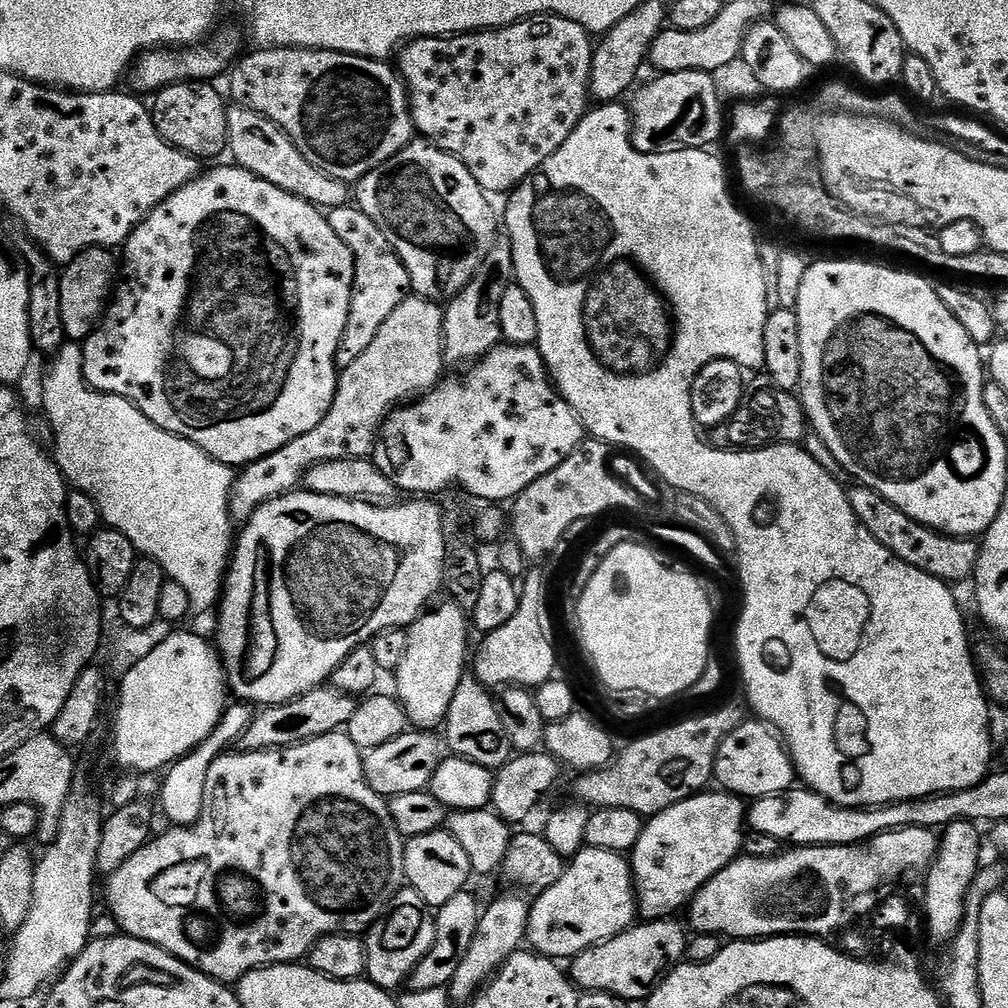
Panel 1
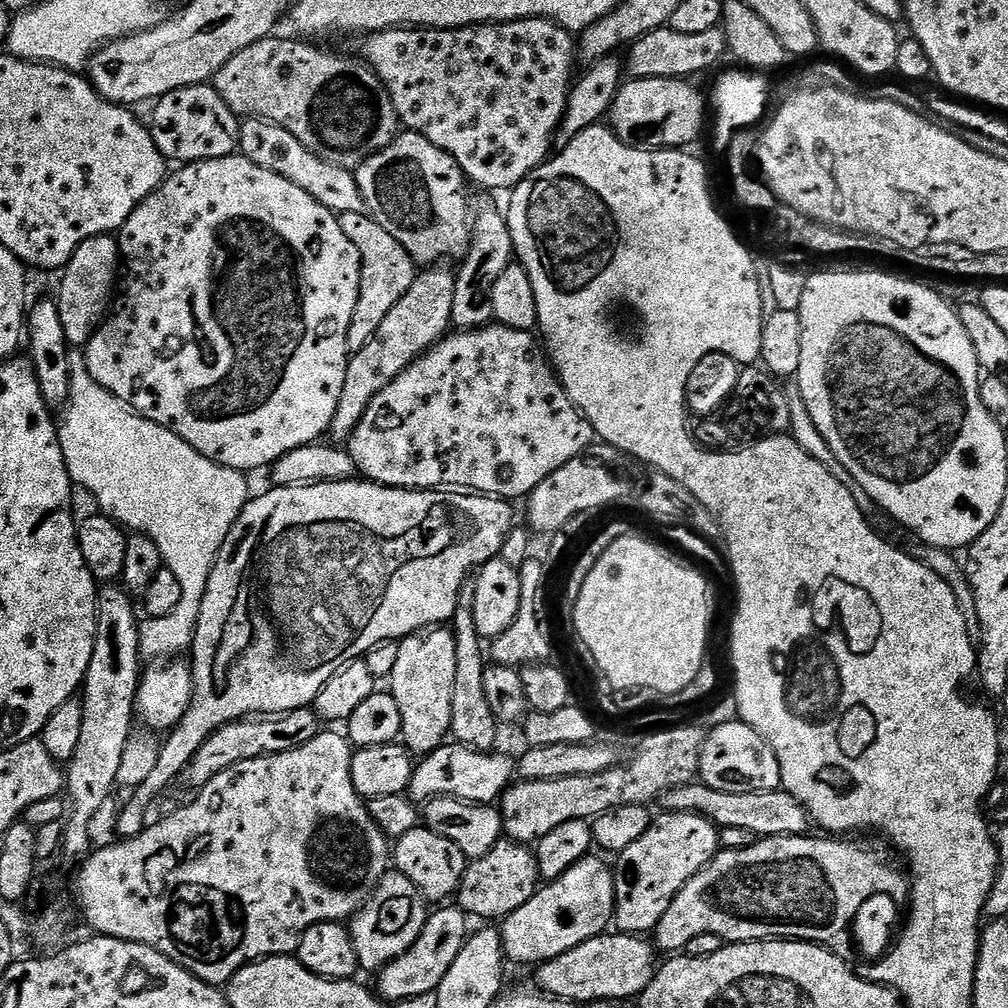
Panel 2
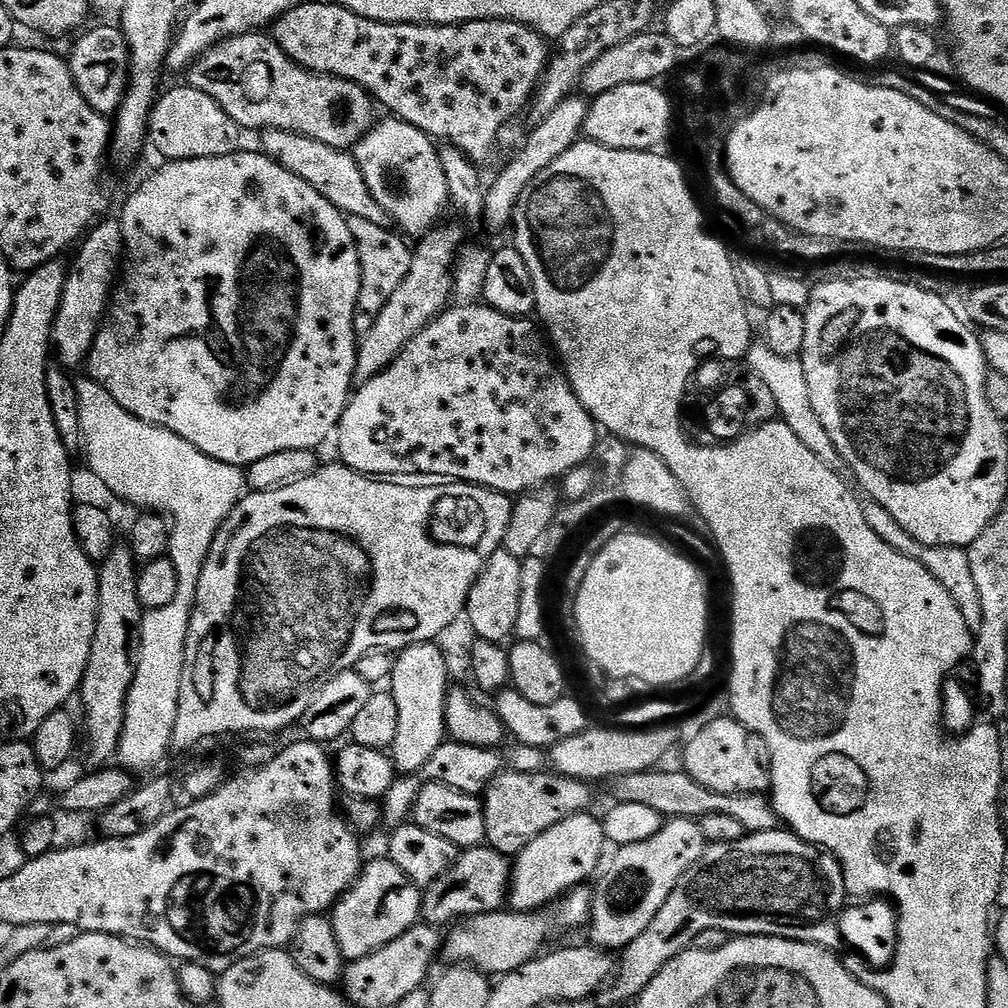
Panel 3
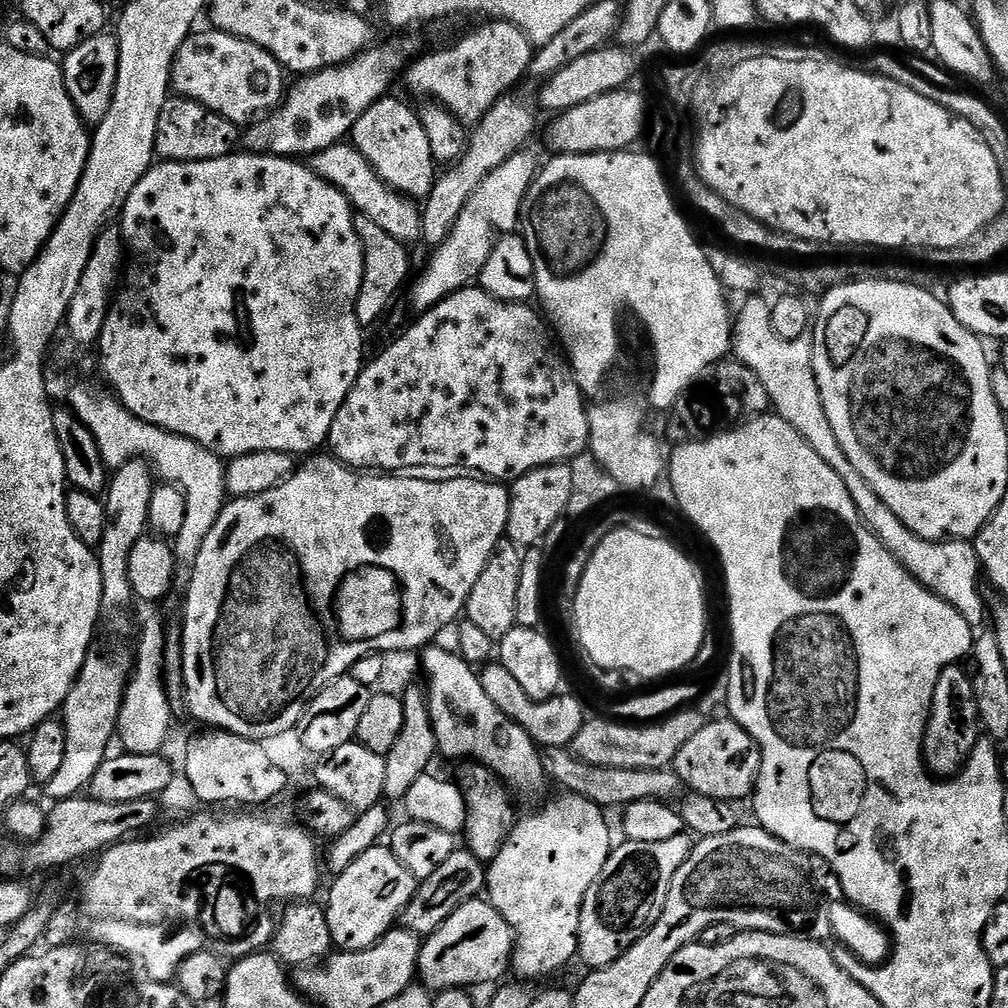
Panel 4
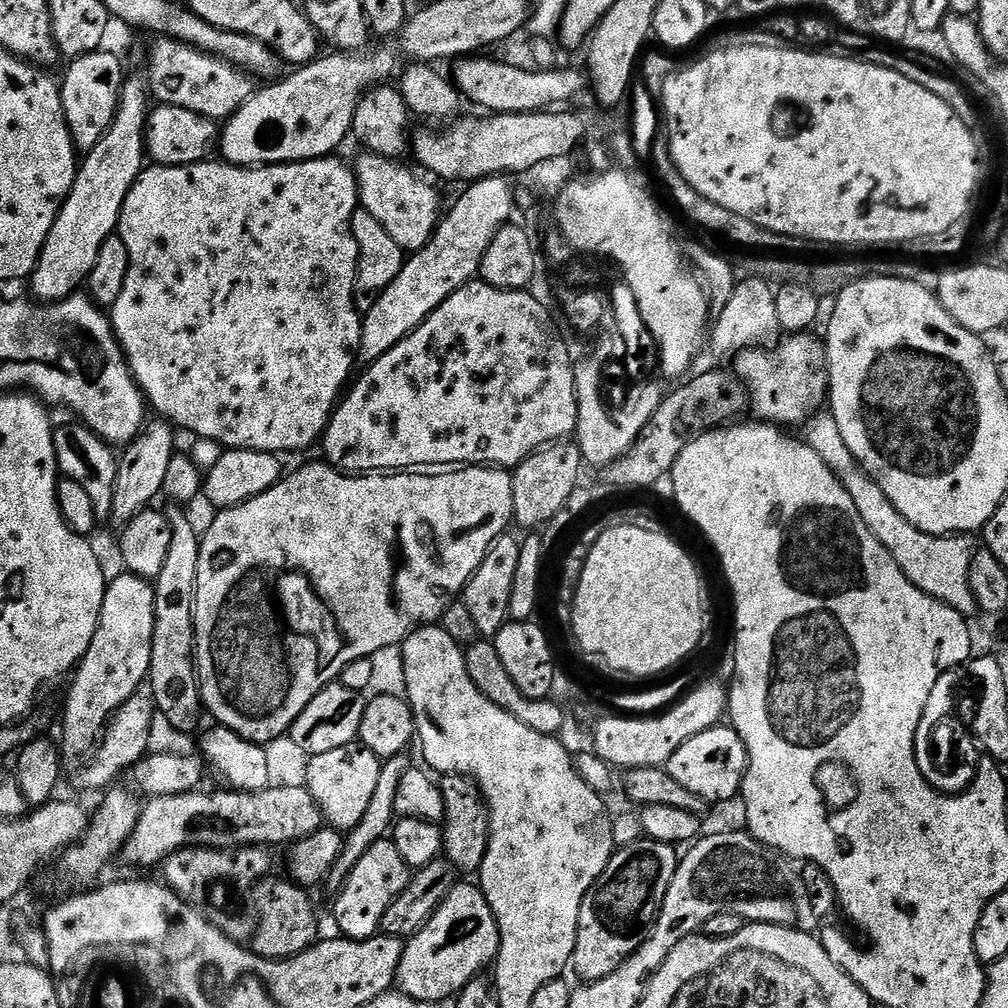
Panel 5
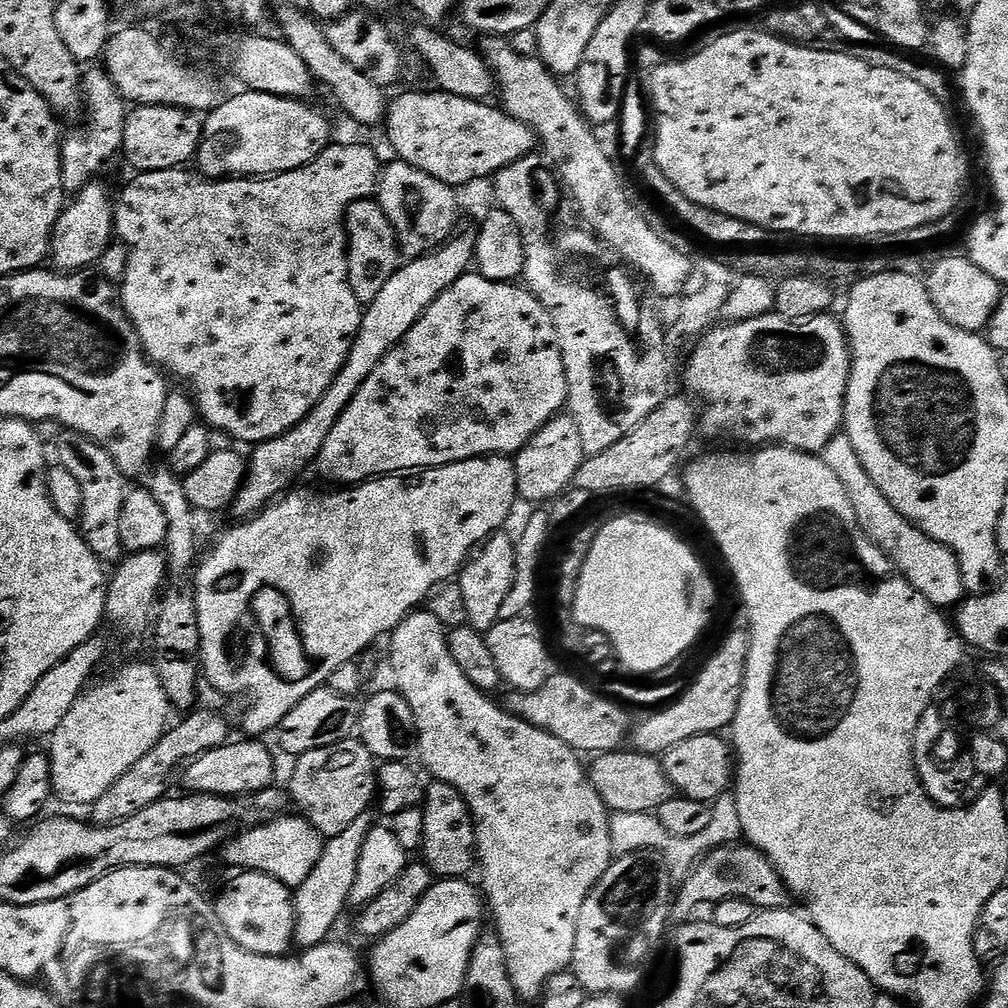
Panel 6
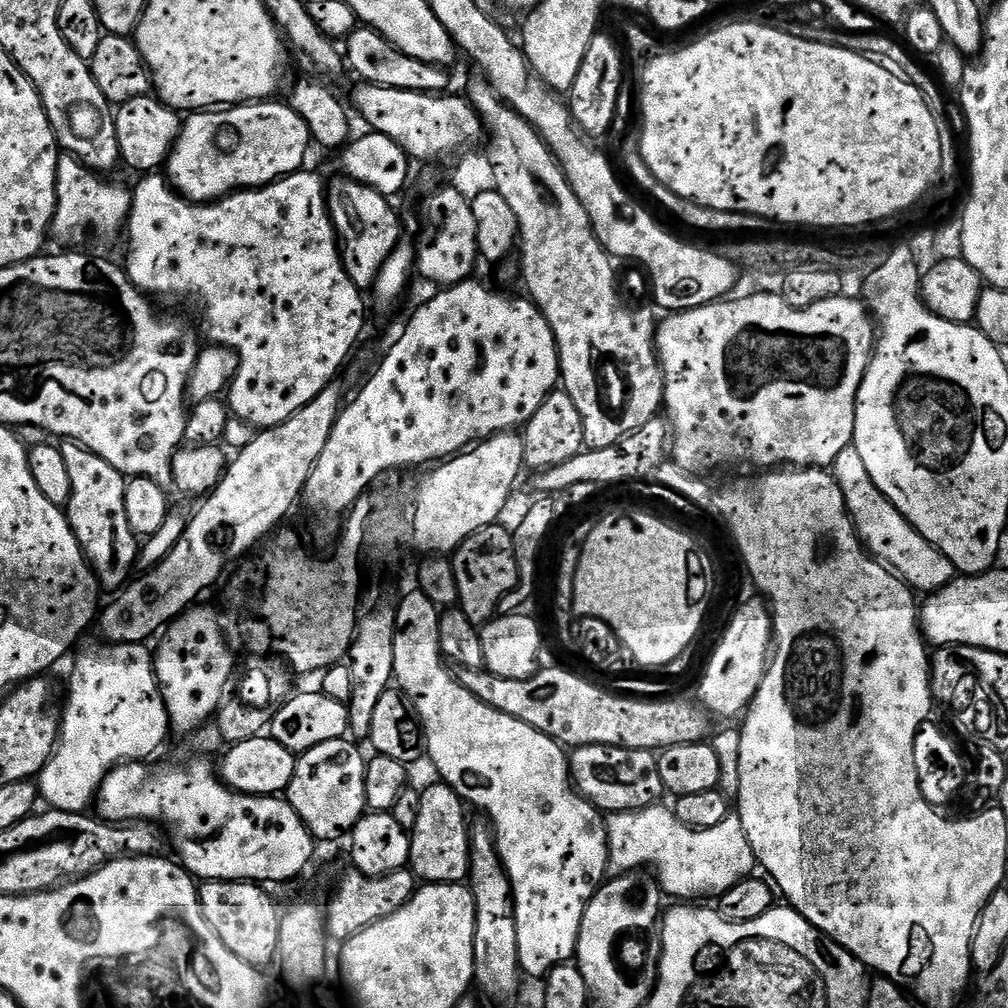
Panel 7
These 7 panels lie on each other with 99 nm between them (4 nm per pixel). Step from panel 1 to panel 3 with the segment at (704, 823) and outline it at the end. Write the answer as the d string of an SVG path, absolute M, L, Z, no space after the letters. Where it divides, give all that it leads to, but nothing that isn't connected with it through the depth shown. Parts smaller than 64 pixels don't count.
M668 820L654 838L646 842L634 842L634 846L616 848L616 857L607 861L600 885L595 885L592 898L591 943L605 950L623 950L638 934L654 922L654 914L666 906L666 898L678 886L678 882L702 858L706 841L699 823L694 820Z

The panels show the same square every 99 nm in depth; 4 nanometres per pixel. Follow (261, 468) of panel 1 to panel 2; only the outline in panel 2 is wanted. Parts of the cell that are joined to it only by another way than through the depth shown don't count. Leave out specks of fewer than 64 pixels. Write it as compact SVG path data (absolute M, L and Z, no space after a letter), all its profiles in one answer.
M425 267L417 275L410 290L406 290L406 294L398 298L398 306L394 306L390 314L386 314L382 326L378 326L378 334L374 334L374 338L370 338L370 342L366 342L366 346L362 346L360 352L351 353L346 370L346 382L342 382L342 398L338 402L338 410L332 419L330 436L333 436L331 437L333 441L346 442L352 436L352 431L358 426L362 414L366 414L366 406L370 406L372 399L382 390L386 390L386 386L390 386L390 382L394 382L394 378L398 378L398 374L402 374L402 370L409 368L423 352L428 352L439 340L449 335L454 310L455 285L456 273L451 267Z

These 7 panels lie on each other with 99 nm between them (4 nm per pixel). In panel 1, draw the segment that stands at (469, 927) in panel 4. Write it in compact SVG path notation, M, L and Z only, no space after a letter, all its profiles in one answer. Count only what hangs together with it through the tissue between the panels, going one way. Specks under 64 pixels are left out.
M581 848L571 857L562 878L535 898L528 909L527 947L557 962L567 961L587 948L622 934L638 920L631 863L621 853L610 850Z

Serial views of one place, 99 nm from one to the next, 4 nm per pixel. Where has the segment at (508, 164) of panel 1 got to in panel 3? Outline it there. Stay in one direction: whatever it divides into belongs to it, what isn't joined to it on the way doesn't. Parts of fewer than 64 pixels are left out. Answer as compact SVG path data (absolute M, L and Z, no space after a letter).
M305 2L302 6L282 14L280 19L271 25L270 35L276 41L278 47L294 63L309 68L311 72L318 72L325 76L341 76L343 80L361 84L372 95L373 100L381 109L389 108L392 111L389 113L395 119L410 122L410 126L422 130L427 136L431 136L433 141L447 142L451 147L462 150L478 166L484 166L484 163L495 154L496 147L500 144L500 131L523 108L525 111L531 105L532 98L536 94L536 87L540 85L540 80L544 76L544 68L548 64L550 55L550 44L545 37L541 36L536 29L527 28L525 24L519 24L513 20L471 20L465 24L387 24L370 18L362 18L358 14L346 10L338 2L332 2L332 4Z

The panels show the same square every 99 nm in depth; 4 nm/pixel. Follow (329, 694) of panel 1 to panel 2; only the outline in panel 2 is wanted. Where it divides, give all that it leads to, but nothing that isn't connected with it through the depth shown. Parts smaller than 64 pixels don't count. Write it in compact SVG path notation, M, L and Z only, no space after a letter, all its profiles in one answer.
M311 707L275 712L257 716L243 716L241 720L231 720L210 734L210 738L186 762L180 771L179 787L199 790L210 782L210 778L218 778L222 770L230 770L230 766L238 766L238 762L246 762L250 758L262 758L282 754L286 750L294 750L306 746L322 731L322 721Z

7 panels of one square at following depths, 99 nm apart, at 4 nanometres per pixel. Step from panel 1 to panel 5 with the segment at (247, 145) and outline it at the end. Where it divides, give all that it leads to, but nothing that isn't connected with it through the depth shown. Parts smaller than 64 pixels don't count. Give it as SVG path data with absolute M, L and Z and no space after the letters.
M367 150L354 163L358 185L358 204L361 209L374 214L382 222L382 230L398 242L405 254L422 250L436 233L442 219L440 196L424 180L419 180L408 168L388 156L375 156Z

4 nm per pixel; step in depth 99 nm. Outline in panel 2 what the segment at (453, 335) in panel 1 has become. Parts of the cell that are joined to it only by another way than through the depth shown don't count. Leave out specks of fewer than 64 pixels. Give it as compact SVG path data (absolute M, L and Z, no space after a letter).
M484 204L480 209L477 207L472 221L472 244L455 269L456 285L454 286L452 324L457 329L483 328L493 323L494 282L498 282L498 274L502 274L502 270L506 270L506 266L513 263L513 260L514 253L507 215L501 209L499 212L492 204Z

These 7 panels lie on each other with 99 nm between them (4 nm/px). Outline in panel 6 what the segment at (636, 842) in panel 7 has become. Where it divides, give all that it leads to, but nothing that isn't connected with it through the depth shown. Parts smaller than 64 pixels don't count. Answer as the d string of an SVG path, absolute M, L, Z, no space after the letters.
M726 791L712 804L710 826L702 834L693 836L675 836L662 826L659 815L651 812L642 814L622 814L612 812L610 816L610 842L616 854L626 852L661 852L673 877L683 878L715 848L731 846L743 837L742 818L738 818L738 802L731 791Z

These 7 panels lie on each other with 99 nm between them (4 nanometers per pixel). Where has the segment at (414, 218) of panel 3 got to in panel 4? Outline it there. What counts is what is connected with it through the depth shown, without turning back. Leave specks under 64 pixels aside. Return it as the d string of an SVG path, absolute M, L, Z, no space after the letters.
M389 94L383 100L374 102L374 106L358 118L350 140L395 192L413 198L427 198L438 179L438 165L430 154L430 142L426 138L426 130L422 130L417 109L394 97Z

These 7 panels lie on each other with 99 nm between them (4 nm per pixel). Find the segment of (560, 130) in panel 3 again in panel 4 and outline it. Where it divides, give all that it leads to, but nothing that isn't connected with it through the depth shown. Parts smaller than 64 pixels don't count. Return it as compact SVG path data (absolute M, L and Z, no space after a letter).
M528 151L514 153L506 162L502 162L502 166L498 166L498 170L486 174L482 186L470 194L470 202L466 202L462 214L458 214L458 222L446 242L435 248L428 265L421 270L420 277L411 281L412 304L417 308L417 313L430 311L450 294L461 292L463 288L479 281L482 266L486 266L486 258L490 258L494 246L498 246L503 236L513 235L517 231L520 207L524 205L528 187L535 180L538 171L536 156Z

